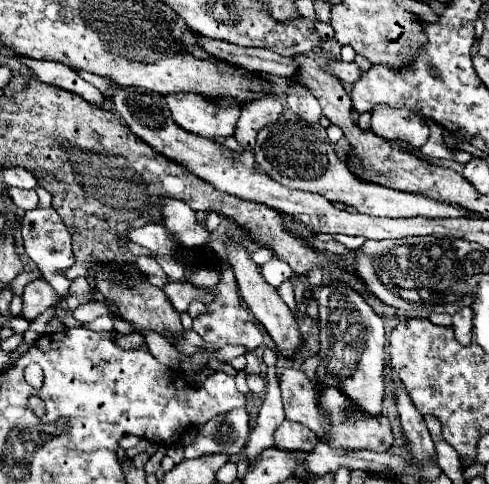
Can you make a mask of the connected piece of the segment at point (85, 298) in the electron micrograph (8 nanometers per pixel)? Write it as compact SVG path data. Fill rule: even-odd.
M80 276L80 278L76 278L76 280L72 282L72 286L70 286L70 294L68 294L68 298L66 298L66 306L68 306L70 310L76 310L78 304L90 302L90 298L92 298L92 286L90 286L90 282L88 282L84 276Z

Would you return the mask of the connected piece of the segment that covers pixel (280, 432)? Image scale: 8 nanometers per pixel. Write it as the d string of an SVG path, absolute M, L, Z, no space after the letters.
M284 420L278 426L274 440L280 450L312 450L318 442L316 434L312 434L308 428L300 426L298 422L288 422L288 420Z

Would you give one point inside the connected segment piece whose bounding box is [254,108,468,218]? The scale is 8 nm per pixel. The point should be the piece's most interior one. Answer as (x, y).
(299, 155)

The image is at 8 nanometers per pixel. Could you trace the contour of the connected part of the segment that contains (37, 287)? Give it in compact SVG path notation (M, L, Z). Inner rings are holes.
M32 280L26 284L22 300L24 300L22 316L32 322L48 306L56 306L60 298L56 298L56 292L52 290L52 286L46 280Z

